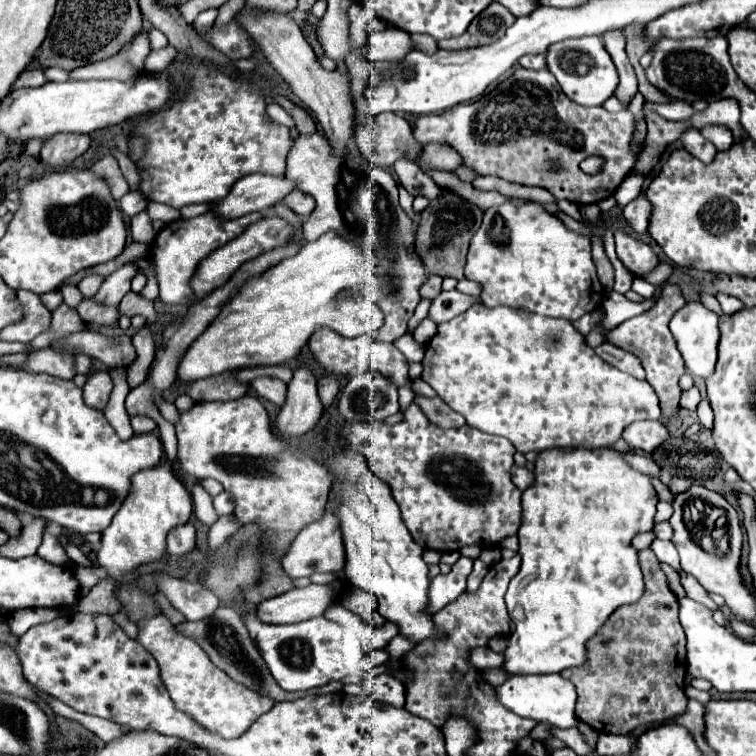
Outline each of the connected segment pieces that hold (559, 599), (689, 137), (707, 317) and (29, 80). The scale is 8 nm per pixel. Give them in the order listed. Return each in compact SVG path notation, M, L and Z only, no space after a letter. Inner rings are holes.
M553 448L541 452L535 464L535 482L523 492L523 522L517 532L521 570L511 580L505 594L515 632L503 652L503 672L509 676L560 673L585 662L585 642L619 606L631 604L643 594L643 574L631 538L653 528L655 504L657 492L649 478L625 464L617 452L605 448L575 448L573 452Z
M691 126L689 130L685 130L685 134L681 134L679 140L681 140L683 146L685 146L695 158L699 158L701 162L711 162L713 156L715 156L715 152L717 152L717 148L715 148L709 140L705 140L705 138L699 134L699 130L693 128L693 126Z
M689 300L685 308L677 310L677 314L671 318L671 332L677 340L677 348L683 354L685 366L691 372L691 376L707 380L713 374L713 366L717 362L717 342L719 342L719 316L705 308L697 300Z
M25 70L19 78L17 78L17 82L13 84L13 88L27 88L27 86L41 86L41 84L45 84L47 82L47 78L45 78L45 74L43 74L43 70Z

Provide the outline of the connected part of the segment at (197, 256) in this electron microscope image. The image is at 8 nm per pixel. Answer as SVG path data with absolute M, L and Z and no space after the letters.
M207 212L207 214L191 218L191 220L175 220L175 222L167 224L155 236L155 242L151 246L153 268L155 268L155 276L157 276L157 282L159 282L159 298L165 304L185 304L191 298L191 288L187 284L189 284L189 278L193 276L197 264L209 252L213 252L215 248L233 240L249 224L253 224L261 218L263 218L261 212L253 212L253 214L247 214L247 216L237 218L237 220L217 220L213 212Z

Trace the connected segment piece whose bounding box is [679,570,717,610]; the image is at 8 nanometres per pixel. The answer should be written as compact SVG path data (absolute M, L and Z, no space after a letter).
M681 570L681 572L679 572L679 578L681 578L681 584L683 584L683 588L685 588L685 592L687 592L687 596L689 596L691 600L701 602L701 604L707 606L709 610L715 610L715 608L717 608L717 604L709 598L707 590L705 590L691 574L685 574L685 572Z

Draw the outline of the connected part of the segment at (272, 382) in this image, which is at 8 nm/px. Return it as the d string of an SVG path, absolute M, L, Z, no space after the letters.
M259 376L255 380L249 382L251 388L265 400L281 406L285 402L285 392L287 392L287 386L277 380L277 378L269 378L269 376Z

